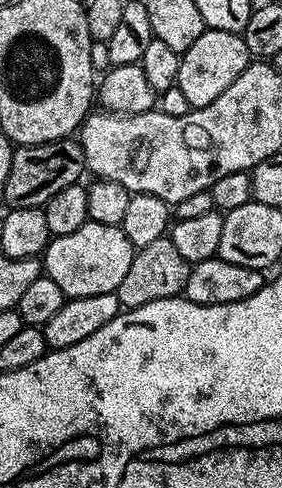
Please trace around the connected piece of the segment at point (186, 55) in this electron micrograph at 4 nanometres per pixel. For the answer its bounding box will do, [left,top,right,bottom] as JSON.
[176,28,252,109]

